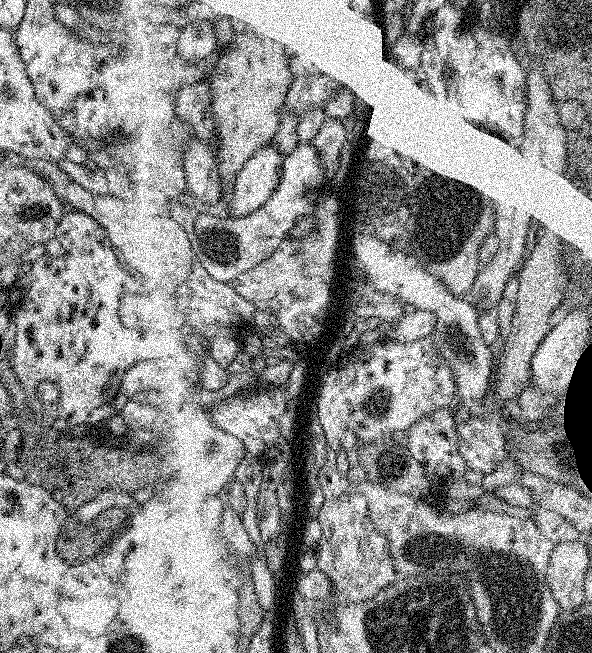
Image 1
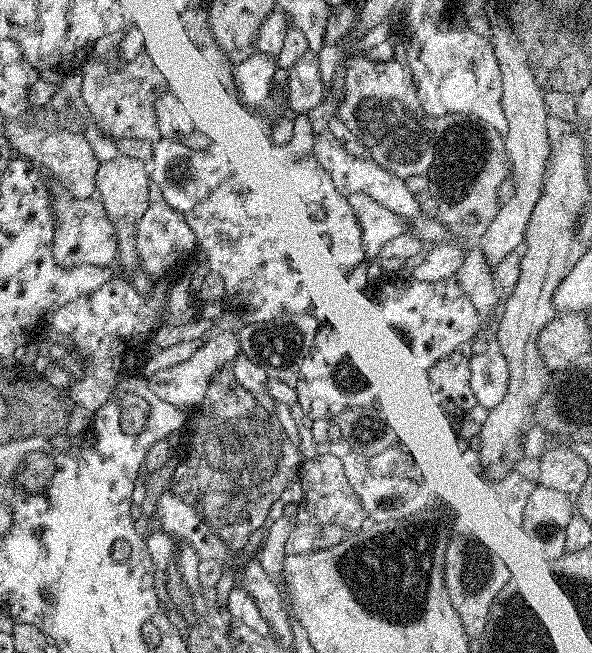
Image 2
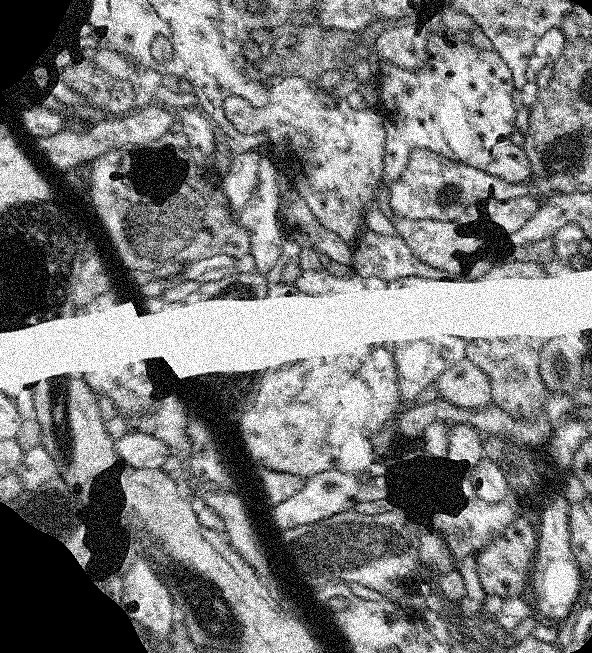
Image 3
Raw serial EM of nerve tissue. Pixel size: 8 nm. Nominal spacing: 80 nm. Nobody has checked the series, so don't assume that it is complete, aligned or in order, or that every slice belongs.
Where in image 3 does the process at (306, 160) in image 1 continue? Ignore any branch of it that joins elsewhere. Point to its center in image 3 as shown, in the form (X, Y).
(422, 353)

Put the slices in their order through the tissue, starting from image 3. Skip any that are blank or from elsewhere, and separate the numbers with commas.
3, 2, 1

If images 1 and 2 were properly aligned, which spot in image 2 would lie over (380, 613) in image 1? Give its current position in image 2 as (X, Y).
(362, 559)

